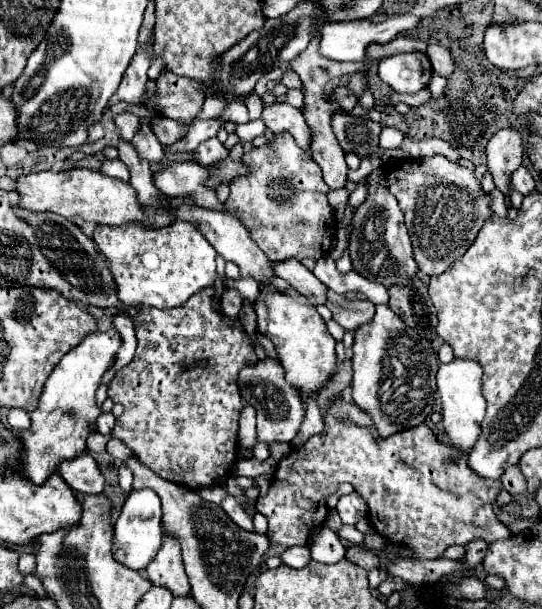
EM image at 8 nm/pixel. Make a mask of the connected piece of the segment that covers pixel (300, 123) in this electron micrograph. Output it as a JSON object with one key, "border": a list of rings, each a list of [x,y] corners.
{"border":[[[275,103],[275,105],[269,105],[263,109],[263,121],[265,121],[265,127],[269,127],[273,133],[281,133],[281,131],[289,131],[297,145],[311,155],[311,139],[313,139],[313,131],[311,127],[307,125],[303,113],[287,103]]]}

